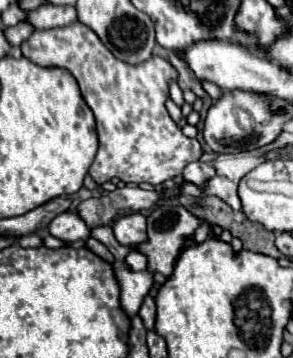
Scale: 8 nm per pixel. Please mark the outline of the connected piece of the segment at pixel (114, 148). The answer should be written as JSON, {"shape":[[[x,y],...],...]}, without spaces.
{"shape":[[[78,21],[60,29],[32,31],[20,49],[34,63],[64,67],[76,77],[82,97],[96,117],[100,147],[88,175],[98,185],[114,177],[124,183],[160,185],[182,175],[188,163],[202,157],[200,143],[188,139],[166,111],[168,87],[178,79],[178,71],[166,59],[152,55],[140,65],[128,65],[116,59],[96,33]]]}

